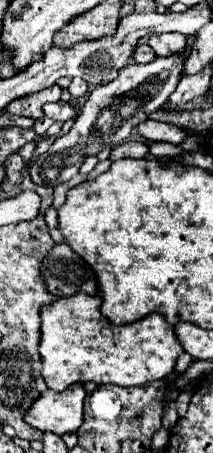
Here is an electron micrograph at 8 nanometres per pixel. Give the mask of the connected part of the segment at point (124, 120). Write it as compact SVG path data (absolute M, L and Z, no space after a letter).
M187 36L187 48L183 54L157 56L147 64L129 64L119 70L119 76L115 80L99 84L89 94L89 100L81 106L81 114L75 118L71 130L65 136L59 136L53 146L31 164L31 180L43 186L57 186L61 182L67 182L79 172L85 160L73 156L95 156L101 152L101 148L113 148L125 142L133 128L145 122L151 112L163 108L181 78L181 66L185 64L193 42L195 38Z

